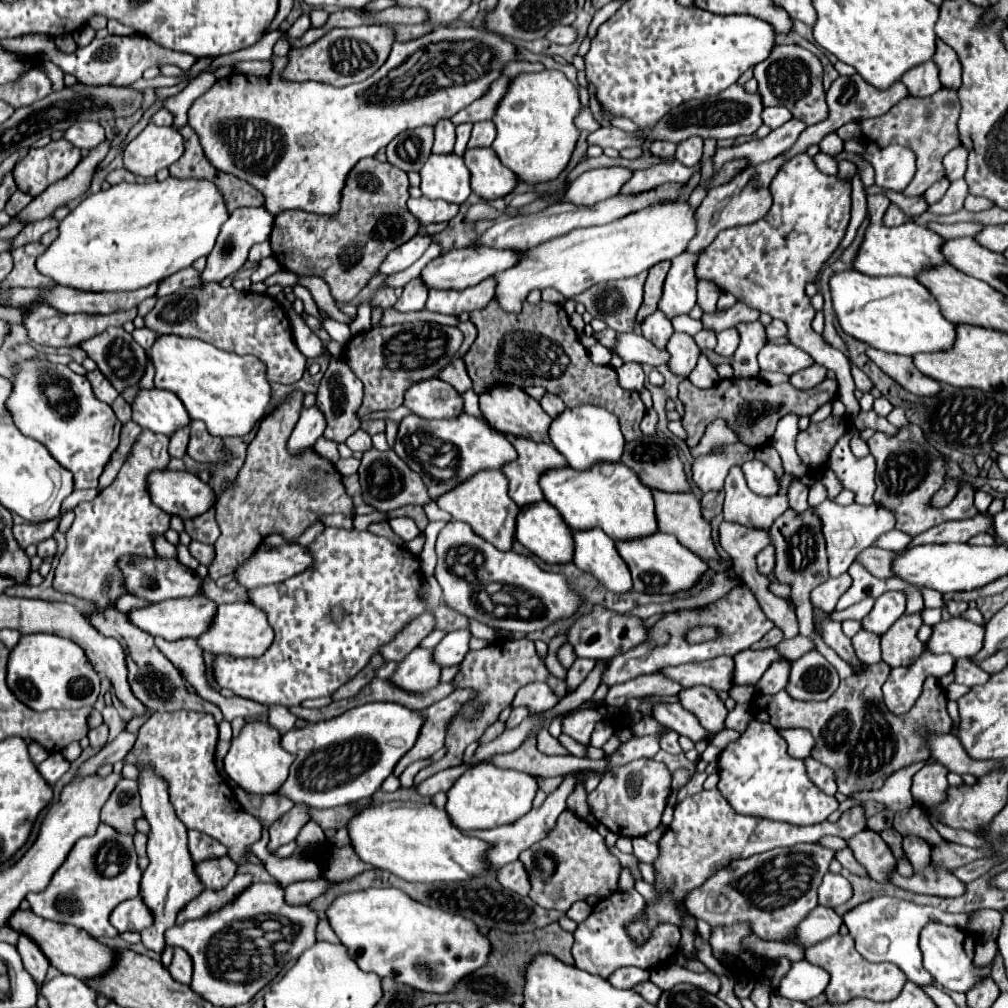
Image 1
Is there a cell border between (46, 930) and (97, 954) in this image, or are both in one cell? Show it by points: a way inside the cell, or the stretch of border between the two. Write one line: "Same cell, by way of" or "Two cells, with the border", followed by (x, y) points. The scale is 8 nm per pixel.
Same cell, by way of (92, 963)

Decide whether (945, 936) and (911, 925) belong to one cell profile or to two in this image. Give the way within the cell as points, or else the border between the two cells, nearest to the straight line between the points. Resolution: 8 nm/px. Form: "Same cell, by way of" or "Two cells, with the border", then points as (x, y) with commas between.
Two cells, with the border (937, 986), (933, 976), (922, 966), (922, 953), (918, 944), (922, 928), (930, 920), (937, 920), (941, 923), (945, 922), (945, 925), (966, 930)

